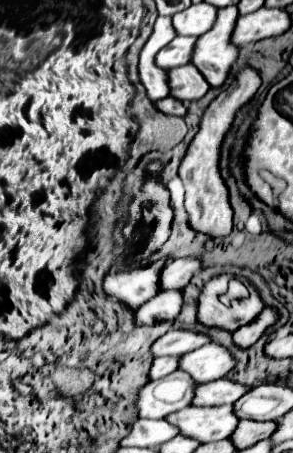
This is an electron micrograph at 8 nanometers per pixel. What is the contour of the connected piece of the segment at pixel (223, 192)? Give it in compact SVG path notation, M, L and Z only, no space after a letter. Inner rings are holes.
M242 67L240 73L236 75L236 79L230 83L228 89L224 89L206 109L202 123L200 123L200 131L196 133L196 137L192 139L186 157L182 159L180 165L180 179L184 183L184 191L186 191L186 213L188 213L188 223L194 231L204 233L208 237L226 237L232 231L232 207L228 201L228 189L220 177L220 169L218 169L218 159L220 159L220 145L222 139L226 135L226 131L230 129L236 111L248 103L254 93L258 91L262 79L260 79L260 71L254 67Z

